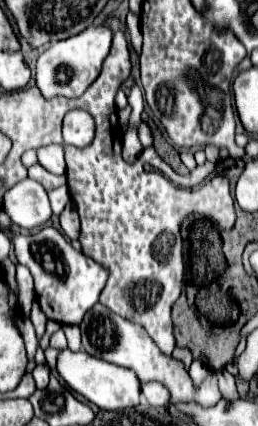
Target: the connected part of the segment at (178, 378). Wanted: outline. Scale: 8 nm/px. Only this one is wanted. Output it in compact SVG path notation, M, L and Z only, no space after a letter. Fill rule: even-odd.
M96 303L86 315L84 321L80 325L82 329L82 347L86 353L90 353L92 357L104 359L108 363L132 369L138 373L140 381L148 383L148 381L158 381L162 385L168 387L170 391L170 403L198 403L202 407L212 407L220 401L220 391L218 391L218 381L216 375L210 373L202 385L194 385L192 377L186 371L186 365L176 359L176 357L168 357L164 355L158 345L154 345L154 341L150 339L150 335L146 333L146 329L122 319L120 315L112 313L110 309L106 309L104 305Z

